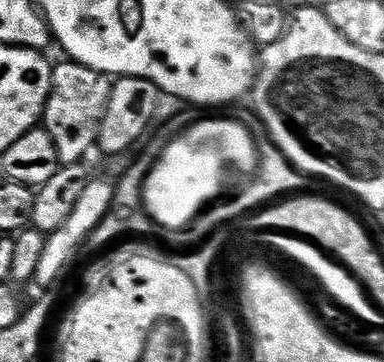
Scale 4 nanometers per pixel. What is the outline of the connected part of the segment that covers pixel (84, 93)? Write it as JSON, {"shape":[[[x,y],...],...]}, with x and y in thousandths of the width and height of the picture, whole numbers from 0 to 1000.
{"shape":[[[190,169],[169,171],[141,185],[115,320],[115,356],[146,398],[151,445],[161,456],[214,450],[221,428],[234,414],[247,414],[255,392],[255,348],[266,343],[266,315],[276,309],[289,232],[289,221],[255,196]]]}

